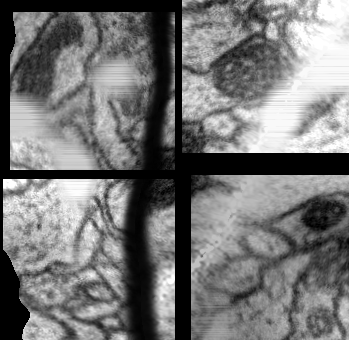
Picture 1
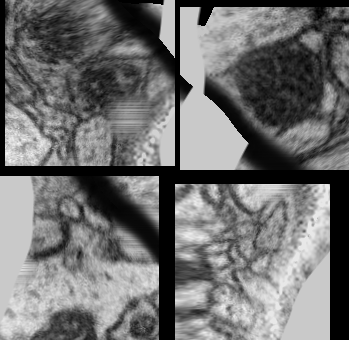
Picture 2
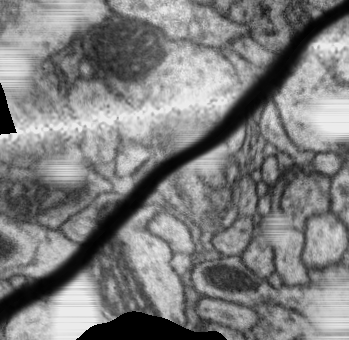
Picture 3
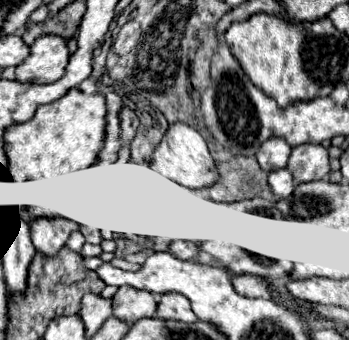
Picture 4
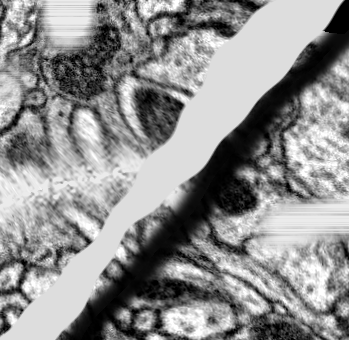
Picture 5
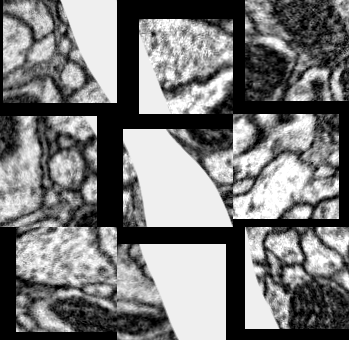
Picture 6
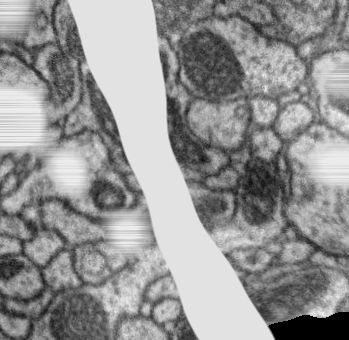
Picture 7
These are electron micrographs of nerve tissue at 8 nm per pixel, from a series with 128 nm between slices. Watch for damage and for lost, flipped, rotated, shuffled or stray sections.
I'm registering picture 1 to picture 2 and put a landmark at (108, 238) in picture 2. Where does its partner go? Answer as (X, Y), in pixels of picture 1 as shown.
(288, 253)

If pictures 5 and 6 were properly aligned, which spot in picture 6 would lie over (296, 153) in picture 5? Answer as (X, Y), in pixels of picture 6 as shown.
(32, 175)

